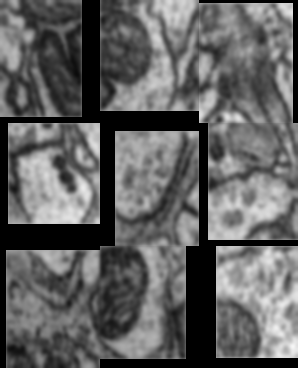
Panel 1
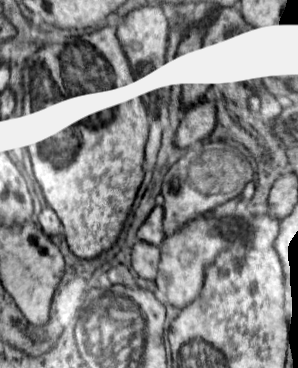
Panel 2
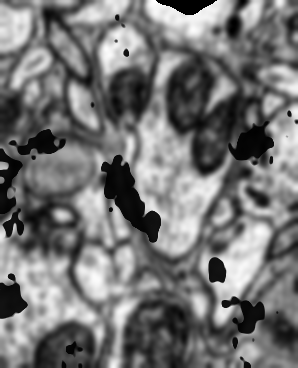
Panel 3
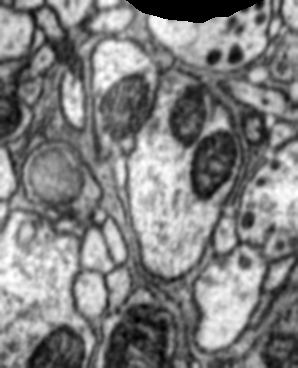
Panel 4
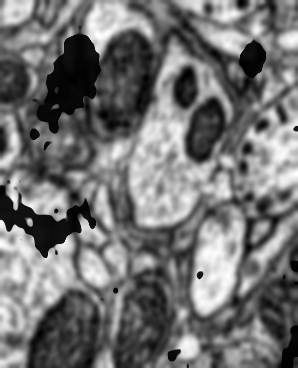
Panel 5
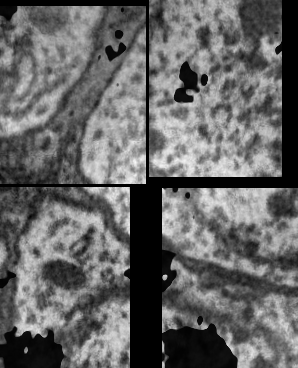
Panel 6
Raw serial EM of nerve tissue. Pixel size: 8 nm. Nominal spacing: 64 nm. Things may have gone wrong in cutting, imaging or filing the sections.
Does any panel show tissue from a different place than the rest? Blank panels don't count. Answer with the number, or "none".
6

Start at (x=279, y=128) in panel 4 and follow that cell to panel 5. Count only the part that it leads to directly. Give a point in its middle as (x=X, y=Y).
(x=272, y=89)

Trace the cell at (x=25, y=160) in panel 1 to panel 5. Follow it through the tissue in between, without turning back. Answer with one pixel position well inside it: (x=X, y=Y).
(x=224, y=235)

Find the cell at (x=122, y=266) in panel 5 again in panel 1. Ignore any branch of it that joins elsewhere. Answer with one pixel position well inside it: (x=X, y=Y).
(x=188, y=227)

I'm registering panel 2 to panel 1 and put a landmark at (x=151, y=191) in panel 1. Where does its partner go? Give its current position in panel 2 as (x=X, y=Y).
(x=104, y=222)

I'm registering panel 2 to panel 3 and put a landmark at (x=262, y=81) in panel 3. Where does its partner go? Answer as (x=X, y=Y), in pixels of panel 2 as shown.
(x=9, y=63)

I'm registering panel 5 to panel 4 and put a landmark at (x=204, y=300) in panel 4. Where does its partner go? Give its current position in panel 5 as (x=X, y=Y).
(x=207, y=241)

